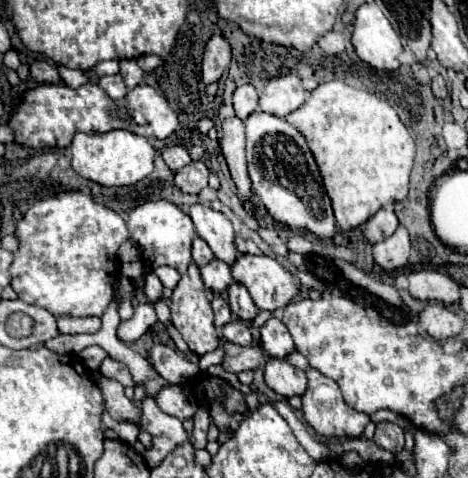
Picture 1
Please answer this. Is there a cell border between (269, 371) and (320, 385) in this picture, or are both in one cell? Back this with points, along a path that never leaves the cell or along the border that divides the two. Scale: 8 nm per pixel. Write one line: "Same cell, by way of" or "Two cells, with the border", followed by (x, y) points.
Two cells, with the border (285, 359), (292, 366), (302, 369), (307, 376), (307, 388), (301, 397)

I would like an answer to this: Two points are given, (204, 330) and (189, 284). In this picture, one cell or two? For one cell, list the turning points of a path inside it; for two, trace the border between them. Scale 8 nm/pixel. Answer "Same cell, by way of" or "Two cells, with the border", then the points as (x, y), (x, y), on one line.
Same cell, by way of (201, 326), (190, 315)

